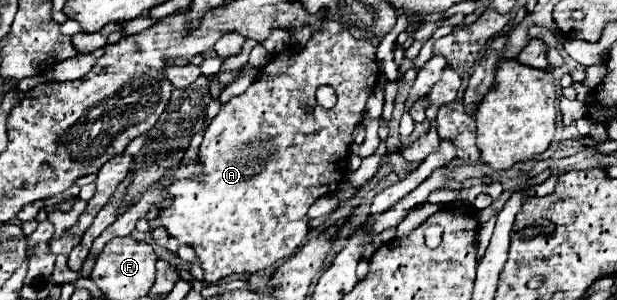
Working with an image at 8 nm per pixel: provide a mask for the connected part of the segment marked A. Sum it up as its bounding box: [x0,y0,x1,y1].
[150,20,380,282]

